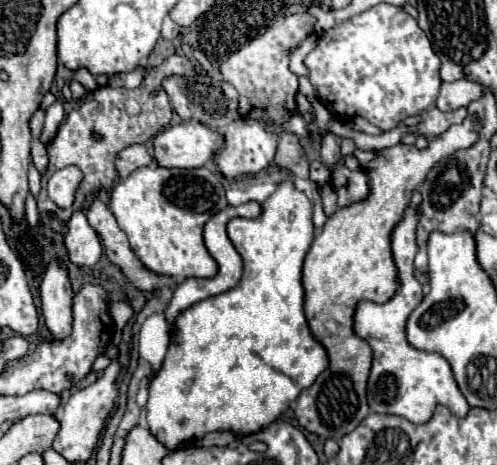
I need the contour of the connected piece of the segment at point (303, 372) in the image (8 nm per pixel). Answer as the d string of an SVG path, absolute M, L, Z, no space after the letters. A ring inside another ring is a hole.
M290 179L278 183L278 189L264 201L262 215L256 219L232 219L228 223L228 237L244 259L240 283L178 315L168 355L150 383L150 399L146 405L150 433L168 449L182 447L212 431L248 435L268 427L328 367L328 353L312 335L304 317L302 263L314 239L312 205L306 193L298 191ZM276 371L292 379L292 383L276 383Z

